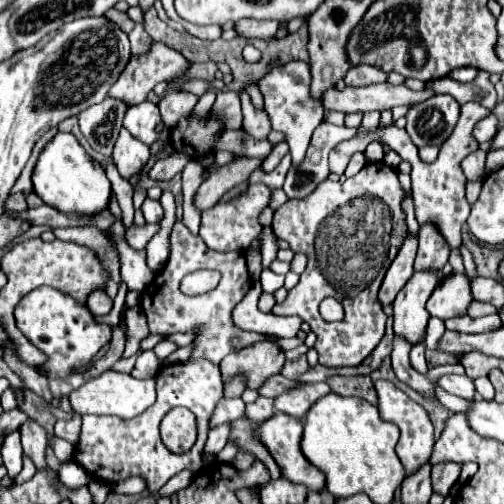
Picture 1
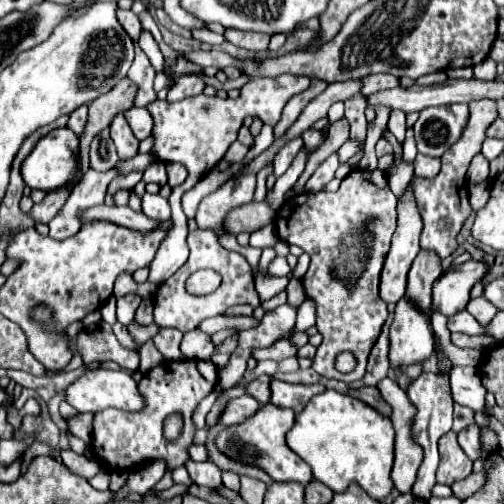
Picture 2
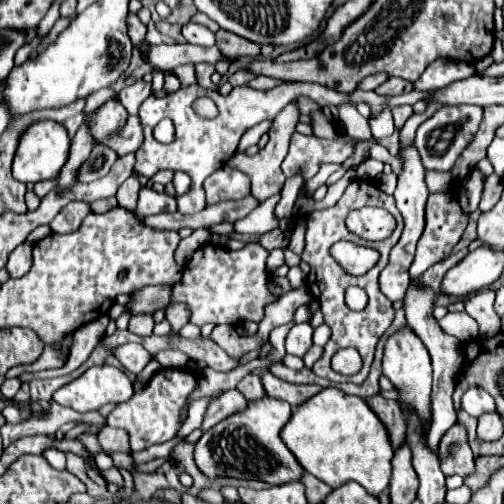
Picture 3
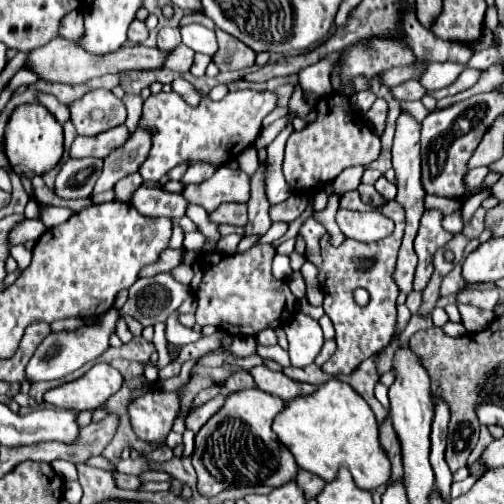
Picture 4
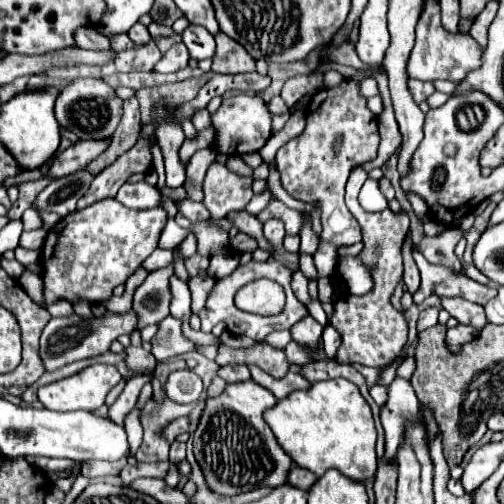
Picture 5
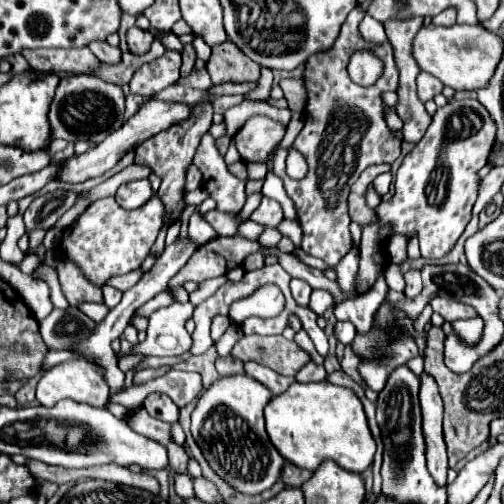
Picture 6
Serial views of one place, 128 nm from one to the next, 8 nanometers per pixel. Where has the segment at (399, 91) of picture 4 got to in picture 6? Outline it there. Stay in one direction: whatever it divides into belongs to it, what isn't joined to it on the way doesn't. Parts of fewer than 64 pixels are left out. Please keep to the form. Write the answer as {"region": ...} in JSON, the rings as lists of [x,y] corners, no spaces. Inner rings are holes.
{"region":[[[420,72],[418,74],[416,84],[418,84],[418,96],[420,96],[422,102],[432,100],[444,88],[444,84],[440,84],[440,80],[436,80],[432,74],[426,74],[426,72]]]}

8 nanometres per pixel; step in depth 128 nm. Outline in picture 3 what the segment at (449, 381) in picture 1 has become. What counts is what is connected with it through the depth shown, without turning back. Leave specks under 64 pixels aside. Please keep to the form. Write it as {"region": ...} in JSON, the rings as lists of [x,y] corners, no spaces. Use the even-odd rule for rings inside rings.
{"region":[[[472,386],[466,390],[466,394],[462,396],[462,410],[474,418],[480,418],[486,412],[498,412],[494,398],[478,386]]]}

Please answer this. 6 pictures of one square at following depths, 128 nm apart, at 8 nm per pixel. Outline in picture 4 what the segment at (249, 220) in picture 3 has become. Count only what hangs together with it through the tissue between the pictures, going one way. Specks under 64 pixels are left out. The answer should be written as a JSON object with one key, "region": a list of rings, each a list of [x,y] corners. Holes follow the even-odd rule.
{"region":[[[290,112],[286,128],[266,148],[266,152],[268,152],[268,160],[266,160],[266,196],[268,196],[270,204],[284,202],[292,192],[288,188],[286,180],[284,180],[284,174],[282,174],[282,156],[284,156],[284,144],[288,140],[288,136],[294,132],[294,128],[292,128],[294,118],[296,118],[296,112]]]}

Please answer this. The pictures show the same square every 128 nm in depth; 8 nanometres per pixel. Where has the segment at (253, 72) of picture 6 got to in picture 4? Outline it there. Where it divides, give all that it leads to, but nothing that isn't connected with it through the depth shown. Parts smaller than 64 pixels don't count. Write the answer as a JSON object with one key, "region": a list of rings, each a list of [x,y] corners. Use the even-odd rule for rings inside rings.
{"region":[[[216,28],[216,36],[218,36],[218,52],[214,54],[214,62],[220,68],[220,72],[246,70],[254,66],[256,52],[252,52],[252,48],[244,48],[240,40],[228,36],[226,32],[220,32],[218,28]]]}

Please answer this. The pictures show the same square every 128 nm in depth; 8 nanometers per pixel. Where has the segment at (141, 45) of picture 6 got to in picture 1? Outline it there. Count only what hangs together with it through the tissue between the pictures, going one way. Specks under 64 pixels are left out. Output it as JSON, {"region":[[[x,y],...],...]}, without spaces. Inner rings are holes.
{"region":[[[110,8],[110,10],[106,12],[106,18],[112,20],[114,24],[118,24],[118,26],[122,28],[122,32],[126,32],[126,34],[134,28],[134,22],[130,20],[130,16],[128,16],[126,12],[118,12],[116,8]]]}

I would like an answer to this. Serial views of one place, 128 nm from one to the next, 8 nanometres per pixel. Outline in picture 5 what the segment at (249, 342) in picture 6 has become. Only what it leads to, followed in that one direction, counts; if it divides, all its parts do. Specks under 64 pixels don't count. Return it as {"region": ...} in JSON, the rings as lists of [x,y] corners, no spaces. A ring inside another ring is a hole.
{"region":[[[256,342],[252,348],[226,348],[220,346],[218,348],[218,356],[216,356],[216,364],[218,366],[226,366],[226,364],[258,364],[264,372],[272,374],[274,378],[282,378],[288,368],[290,362],[286,360],[286,354],[282,348],[274,348],[266,342]]]}

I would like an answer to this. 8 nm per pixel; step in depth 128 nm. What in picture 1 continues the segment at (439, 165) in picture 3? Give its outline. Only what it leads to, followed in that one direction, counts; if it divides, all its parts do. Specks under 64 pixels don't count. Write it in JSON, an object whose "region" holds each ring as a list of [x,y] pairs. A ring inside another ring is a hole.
{"region":[[[436,94],[406,114],[406,130],[414,146],[440,146],[452,134],[460,116],[460,104],[448,94]]]}

